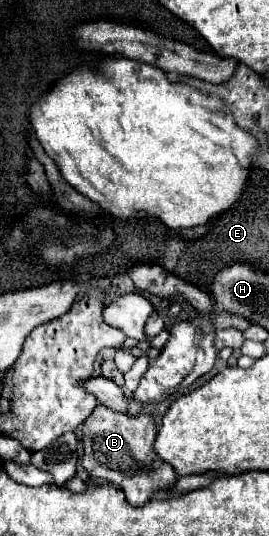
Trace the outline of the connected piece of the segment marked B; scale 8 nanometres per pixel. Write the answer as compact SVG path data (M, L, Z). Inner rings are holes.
M97 405L93 413L83 423L83 467L91 477L107 479L109 483L121 487L127 495L127 501L135 507L147 503L157 493L171 487L177 479L177 473L171 465L161 461L155 455L153 443L157 437L155 419L149 415L127 415L115 413L107 407Z

